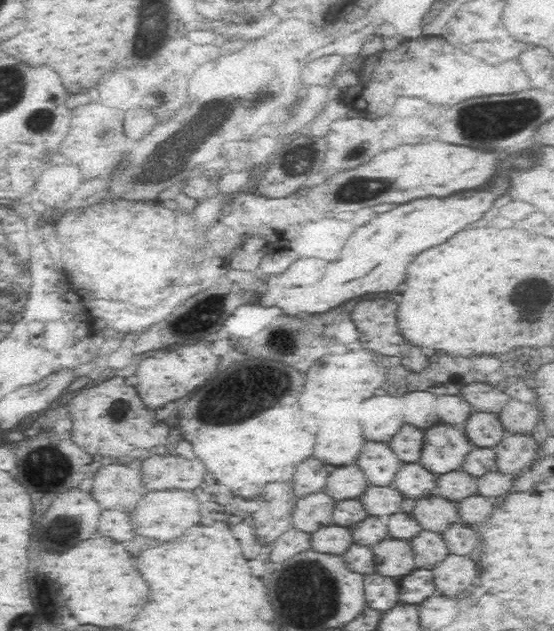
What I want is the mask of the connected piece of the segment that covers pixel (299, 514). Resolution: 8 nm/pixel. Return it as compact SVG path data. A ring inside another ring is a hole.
M323 492L305 496L297 502L293 510L295 529L303 532L315 532L319 526L331 524L331 514L335 508L335 500Z

